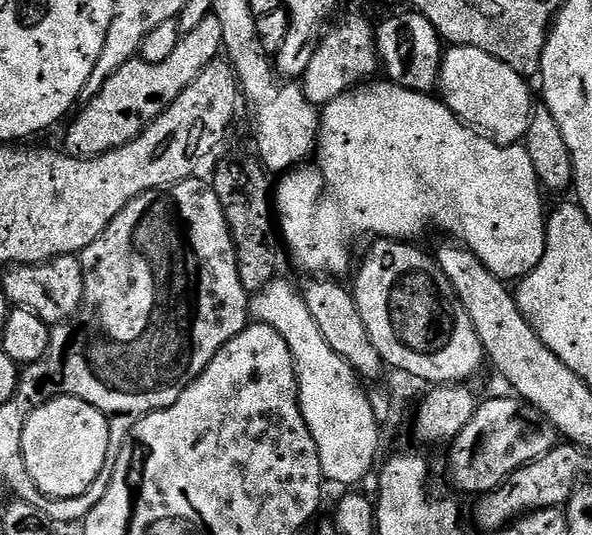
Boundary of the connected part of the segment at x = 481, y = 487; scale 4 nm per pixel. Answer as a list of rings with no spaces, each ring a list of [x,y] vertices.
[[[513,396],[510,397],[494,397],[491,401],[483,400],[478,406],[478,410],[474,413],[474,418],[468,423],[468,427],[464,427],[464,431],[460,431],[460,435],[455,437],[452,444],[449,446],[450,449],[450,477],[454,480],[454,485],[462,493],[474,493],[473,495],[485,495],[491,493],[493,489],[498,489],[502,484],[509,479],[511,475],[515,473],[520,467],[524,467],[528,463],[532,463],[536,459],[540,459],[544,455],[548,455],[548,451],[552,451],[554,446],[559,444],[560,434],[558,428],[547,419],[539,411],[535,409],[533,405],[527,405],[525,401],[521,399],[515,399]]]

